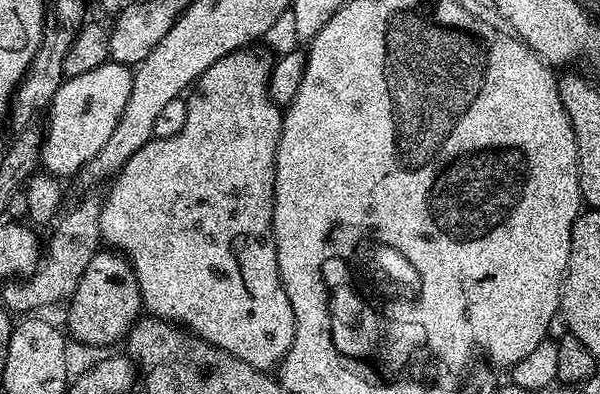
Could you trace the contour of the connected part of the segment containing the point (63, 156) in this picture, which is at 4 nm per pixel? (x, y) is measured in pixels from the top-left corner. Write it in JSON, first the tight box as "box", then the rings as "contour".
{"box":[40,62,133,178],"contour":[[[109,62],[98,66],[98,70],[89,70],[86,74],[69,76],[54,94],[52,103],[46,109],[46,131],[44,145],[40,148],[40,163],[45,173],[57,178],[72,176],[76,171],[87,169],[88,163],[106,146],[106,138],[114,134],[114,126],[122,118],[126,106],[130,102],[130,90],[132,89],[133,69],[126,64]]]}

